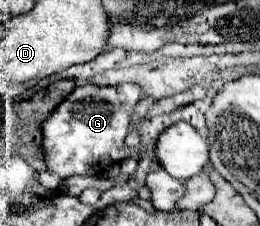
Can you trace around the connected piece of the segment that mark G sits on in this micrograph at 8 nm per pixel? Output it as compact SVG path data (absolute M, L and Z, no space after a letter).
M91 83L79 85L67 95L67 99L41 123L43 135L43 159L49 173L57 173L61 179L73 175L101 175L111 163L119 163L139 151L125 147L129 133L131 113L141 99L137 85L95 87Z

